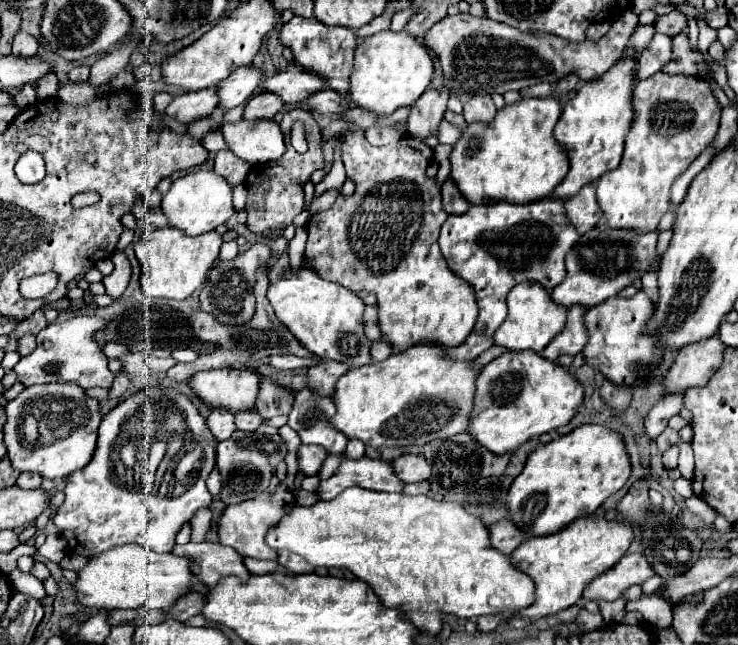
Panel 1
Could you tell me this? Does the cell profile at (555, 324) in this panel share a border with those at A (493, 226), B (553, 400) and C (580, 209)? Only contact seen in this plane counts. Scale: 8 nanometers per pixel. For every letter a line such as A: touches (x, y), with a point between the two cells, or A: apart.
A: touches (509, 291)
B: touches (524, 349)
C: apart

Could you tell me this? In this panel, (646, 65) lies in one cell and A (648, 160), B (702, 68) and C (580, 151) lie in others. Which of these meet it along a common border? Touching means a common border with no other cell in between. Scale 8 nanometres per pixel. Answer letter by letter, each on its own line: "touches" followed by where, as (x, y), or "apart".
A: touches (649, 77)
B: touches (670, 56)
C: touches (635, 69)

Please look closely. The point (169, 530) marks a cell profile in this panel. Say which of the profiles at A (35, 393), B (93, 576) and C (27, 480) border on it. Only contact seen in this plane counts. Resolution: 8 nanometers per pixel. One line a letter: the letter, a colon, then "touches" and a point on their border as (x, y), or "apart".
A: touches (94, 450)
B: touches (130, 543)
C: apart

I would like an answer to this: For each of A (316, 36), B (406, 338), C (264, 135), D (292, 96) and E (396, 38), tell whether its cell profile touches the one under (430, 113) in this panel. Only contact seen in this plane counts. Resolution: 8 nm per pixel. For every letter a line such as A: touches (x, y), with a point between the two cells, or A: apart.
A: apart
B: touches (414, 136)
C: apart
D: apart
E: touches (420, 95)

